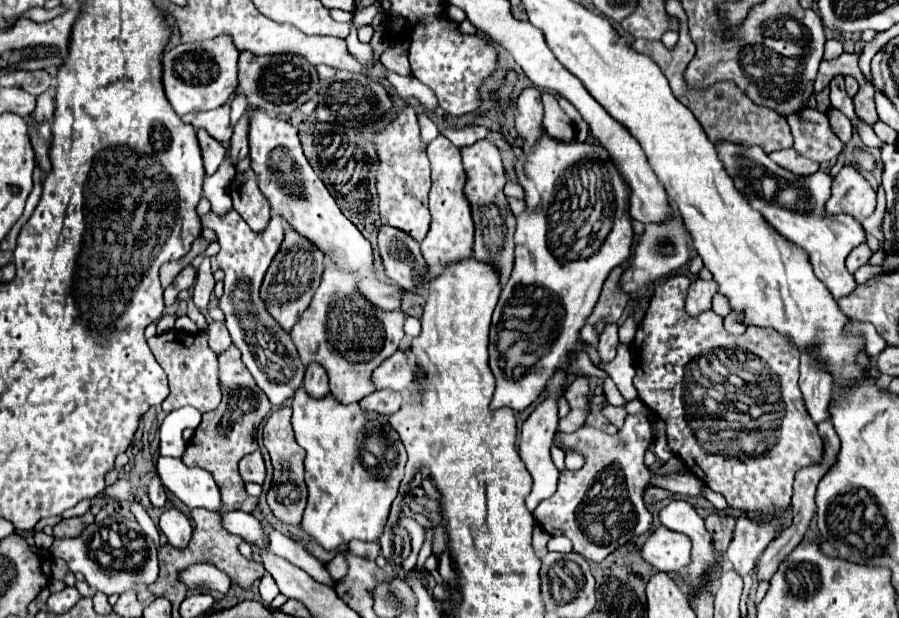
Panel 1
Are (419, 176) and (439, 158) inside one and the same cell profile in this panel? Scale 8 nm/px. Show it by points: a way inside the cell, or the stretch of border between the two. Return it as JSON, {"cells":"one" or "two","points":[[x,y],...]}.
{"cells":"two","points":[[420,243],[425,239],[432,220],[429,210],[429,192],[433,185],[433,179],[426,146]]}

